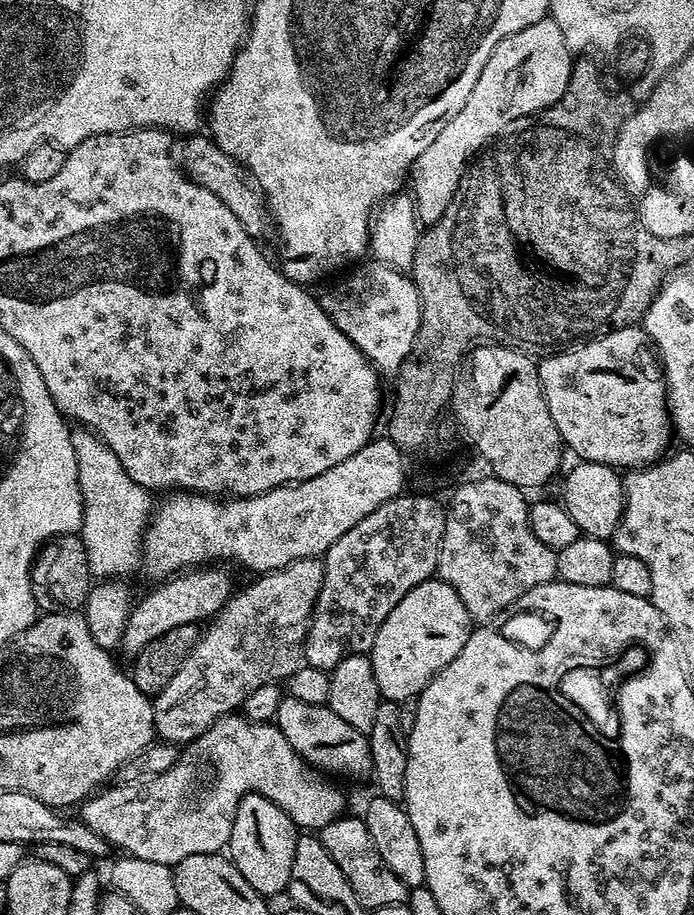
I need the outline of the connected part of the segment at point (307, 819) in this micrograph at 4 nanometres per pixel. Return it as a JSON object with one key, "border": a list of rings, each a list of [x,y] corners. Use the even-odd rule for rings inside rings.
{"border":[[[225,714],[177,755],[170,770],[135,782],[117,783],[117,788],[105,787],[79,805],[78,816],[94,834],[102,834],[113,849],[121,848],[121,853],[134,858],[174,866],[182,858],[190,858],[190,854],[227,849],[238,802],[252,792],[270,798],[274,806],[286,810],[300,830],[319,830],[340,819],[346,812],[344,796],[323,778],[328,779],[299,756],[275,723],[252,723],[243,714]]]}

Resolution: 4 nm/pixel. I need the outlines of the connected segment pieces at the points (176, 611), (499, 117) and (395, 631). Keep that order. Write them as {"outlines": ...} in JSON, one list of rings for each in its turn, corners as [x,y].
{"outlines":[[[[202,566],[198,569],[191,569],[183,573],[177,573],[165,581],[155,585],[141,601],[140,599],[133,605],[133,610],[128,616],[126,630],[123,631],[123,637],[120,639],[119,651],[125,652],[128,658],[135,658],[139,652],[147,646],[156,637],[161,637],[169,630],[174,630],[176,626],[201,623],[200,620],[208,620],[224,607],[232,595],[233,588],[229,576],[216,566]]],[[[551,18],[534,22],[534,26],[526,26],[526,30],[518,30],[492,45],[490,58],[484,60],[482,74],[476,76],[474,90],[468,92],[462,110],[445,120],[438,138],[412,163],[410,195],[421,225],[436,224],[446,214],[446,206],[450,206],[470,161],[493,143],[502,129],[562,98],[572,77],[573,63],[574,54],[566,46],[558,22]]],[[[433,578],[414,586],[414,590],[410,590],[406,598],[402,598],[402,602],[394,606],[394,610],[390,610],[390,618],[382,622],[382,630],[378,630],[378,638],[374,638],[370,655],[374,666],[374,678],[378,678],[381,697],[397,702],[419,697],[420,691],[447,664],[454,662],[454,658],[458,658],[462,646],[466,646],[468,635],[472,633],[473,627],[474,621],[470,618],[466,606],[462,606],[462,598],[458,598],[458,594],[454,594],[452,587],[444,580]]]]}

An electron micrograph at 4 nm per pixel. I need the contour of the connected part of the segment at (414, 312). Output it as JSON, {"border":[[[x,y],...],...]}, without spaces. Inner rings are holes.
{"border":[[[375,258],[369,261],[369,264],[357,263],[344,274],[349,276],[341,275],[341,280],[319,293],[318,299],[330,322],[366,354],[377,372],[396,374],[415,344],[420,322],[420,295],[407,271],[391,268]]]}

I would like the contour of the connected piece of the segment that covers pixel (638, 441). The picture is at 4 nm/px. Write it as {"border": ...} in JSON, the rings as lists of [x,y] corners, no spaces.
{"border":[[[643,327],[614,329],[555,355],[545,355],[538,367],[546,406],[550,406],[550,418],[554,418],[554,426],[558,426],[561,441],[571,455],[573,452],[580,460],[631,470],[654,464],[669,451],[668,443],[674,440],[674,429],[668,410],[668,387],[664,385],[658,353]]]}

